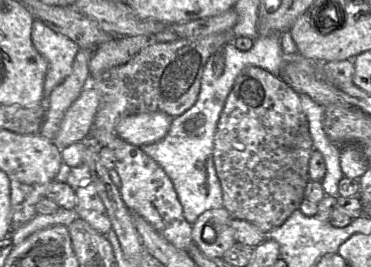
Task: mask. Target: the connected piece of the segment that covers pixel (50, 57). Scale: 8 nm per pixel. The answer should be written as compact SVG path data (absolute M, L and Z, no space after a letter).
M34 19L31 35L35 49L48 65L41 100L46 111L52 90L70 74L80 47L69 37L53 31L40 20Z

